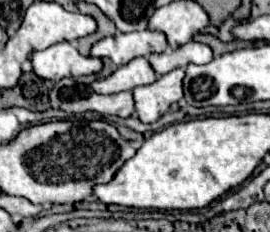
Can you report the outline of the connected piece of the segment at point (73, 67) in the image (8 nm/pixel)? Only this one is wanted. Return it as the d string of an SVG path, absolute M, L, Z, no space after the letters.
M59 42L45 50L33 52L31 62L33 62L33 72L39 78L51 82L59 82L61 78L95 74L103 68L103 62L99 58L81 56L77 48L73 48L69 42Z

